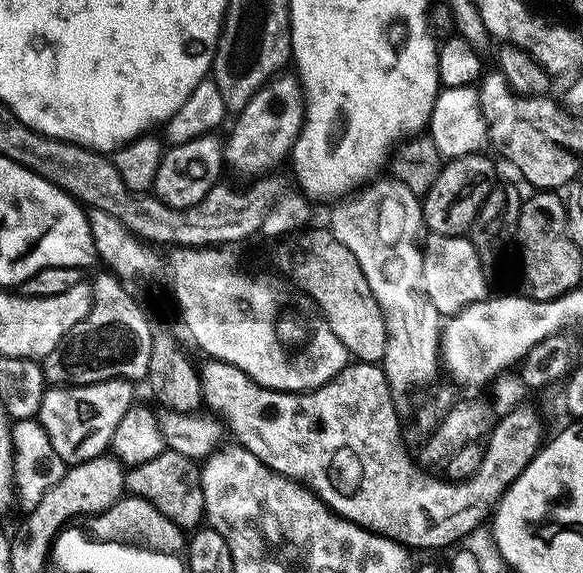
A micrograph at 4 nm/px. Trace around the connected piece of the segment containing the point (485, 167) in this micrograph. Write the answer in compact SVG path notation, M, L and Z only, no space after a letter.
M486 155L456 156L442 166L439 177L435 177L435 185L431 185L421 204L421 218L432 234L465 235L472 227L483 201L487 201L491 189L498 182L497 171Z

